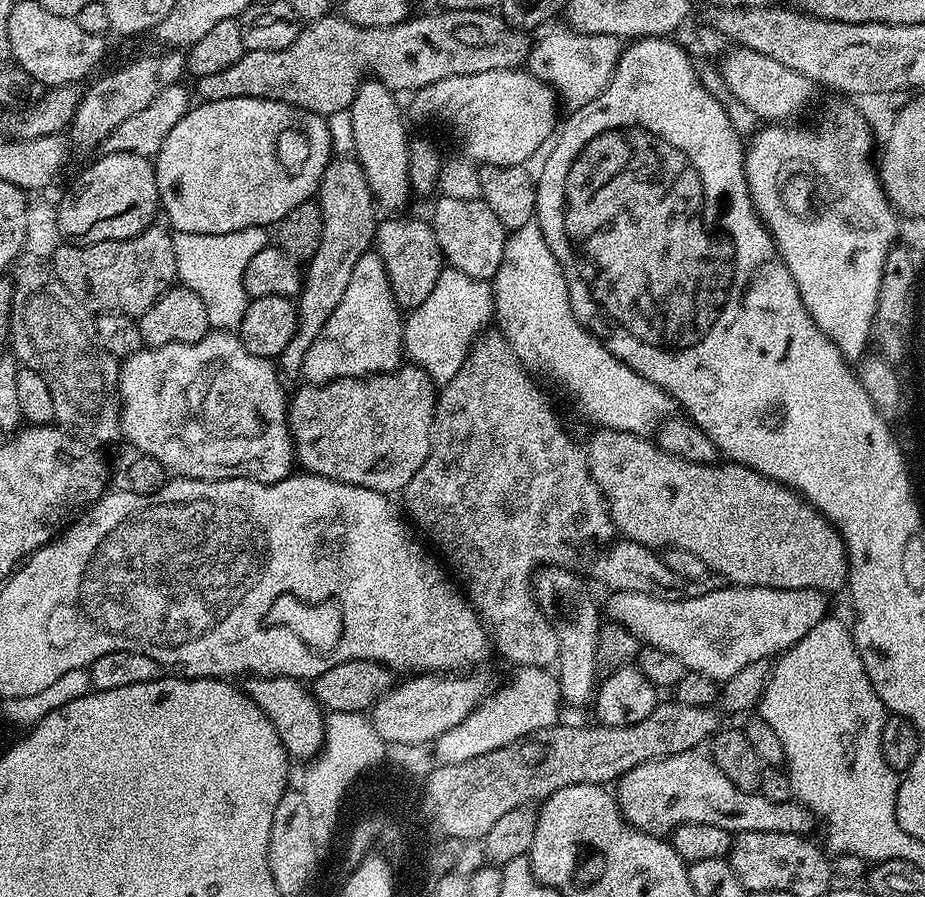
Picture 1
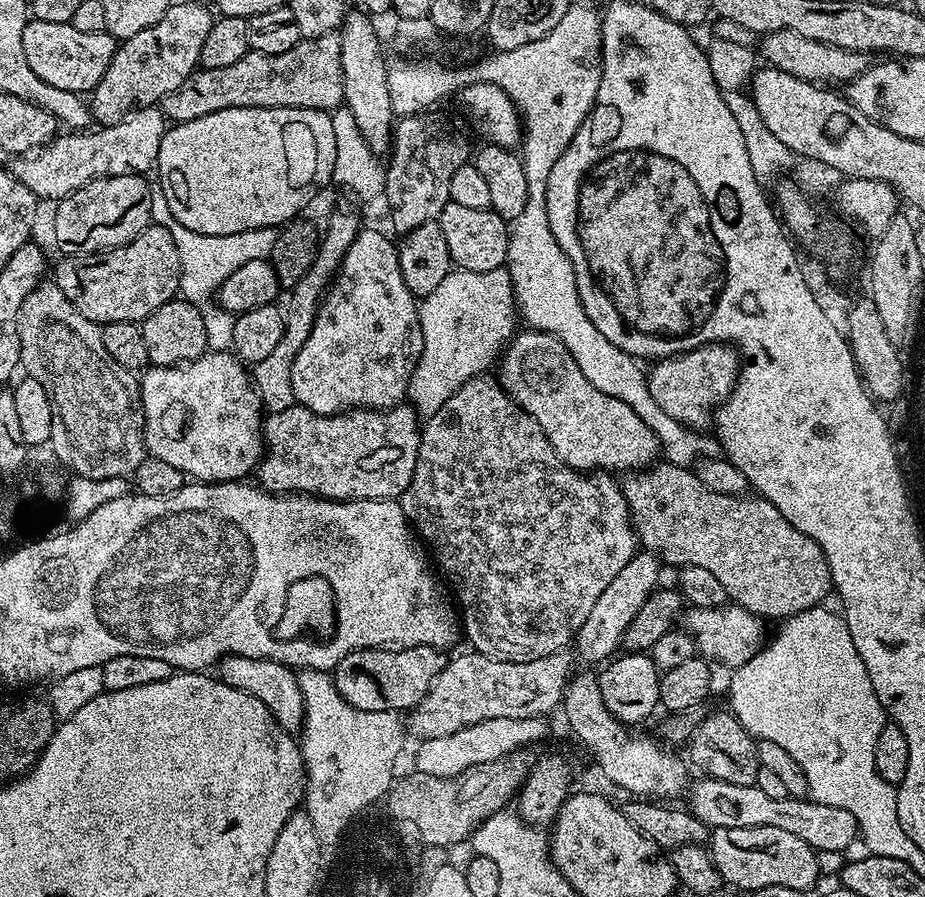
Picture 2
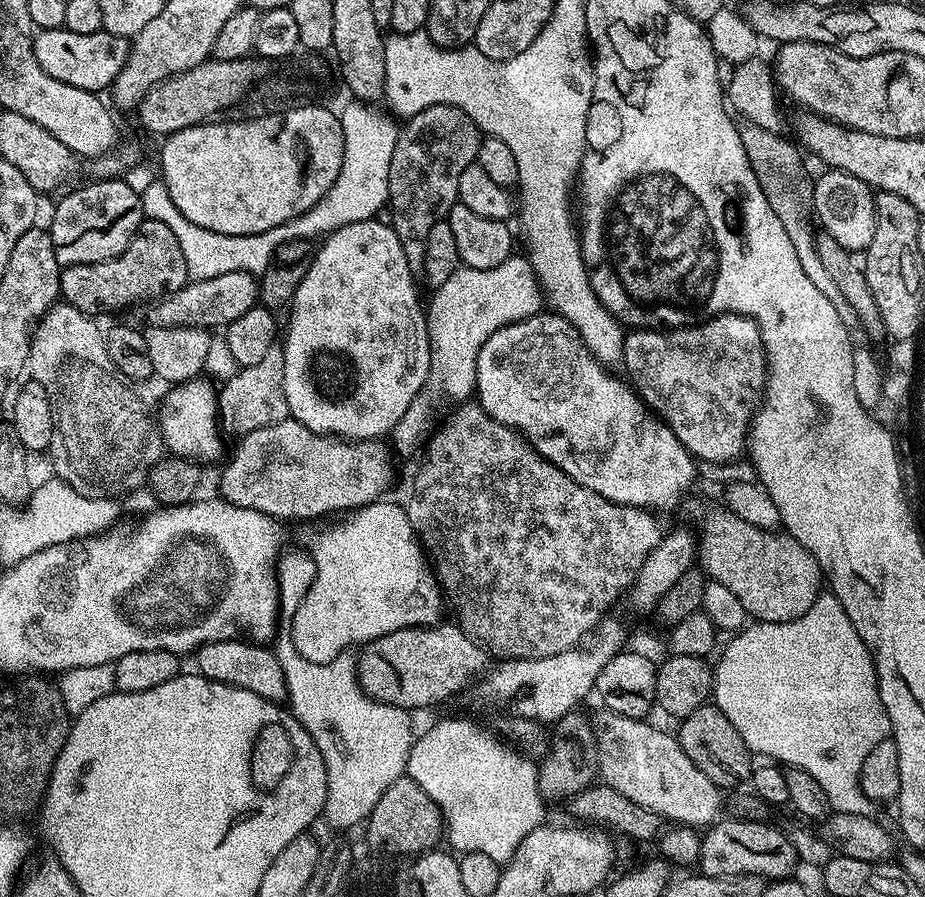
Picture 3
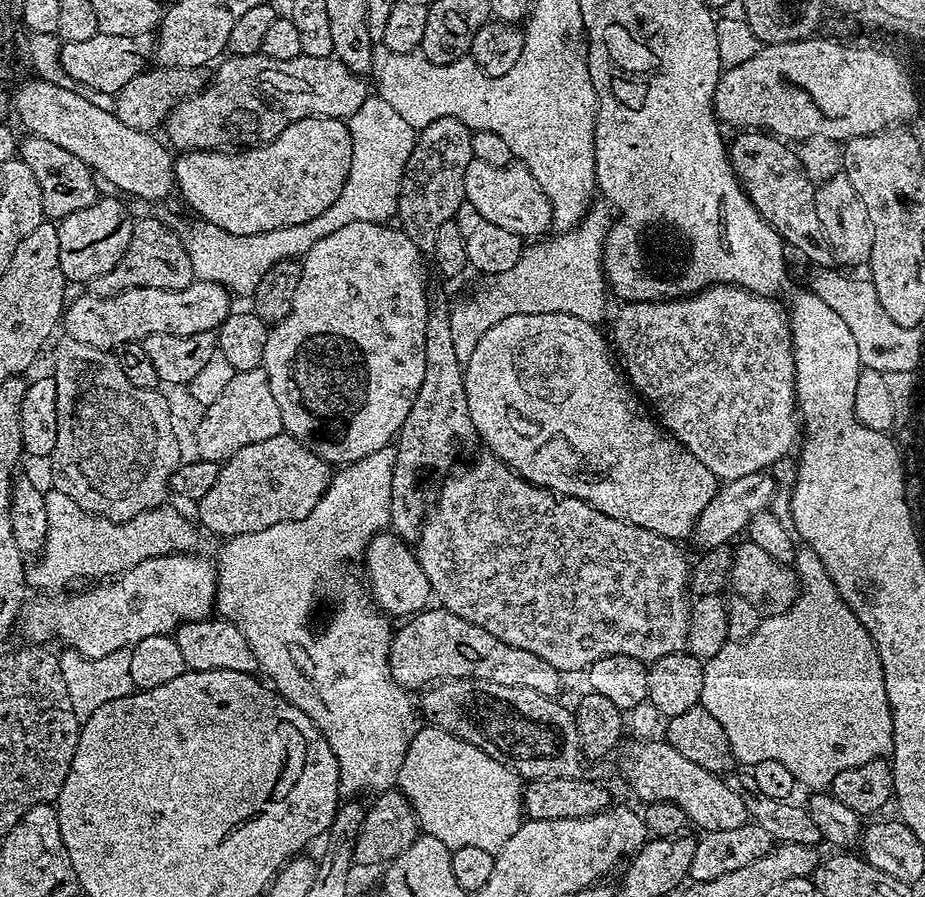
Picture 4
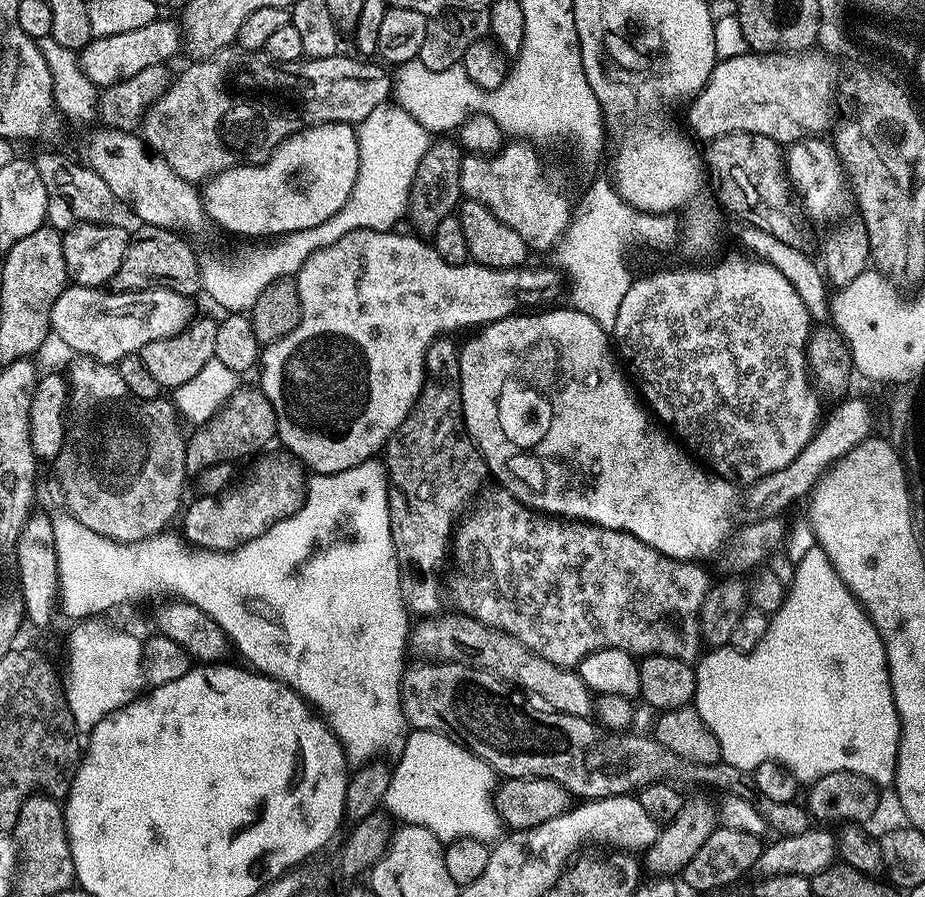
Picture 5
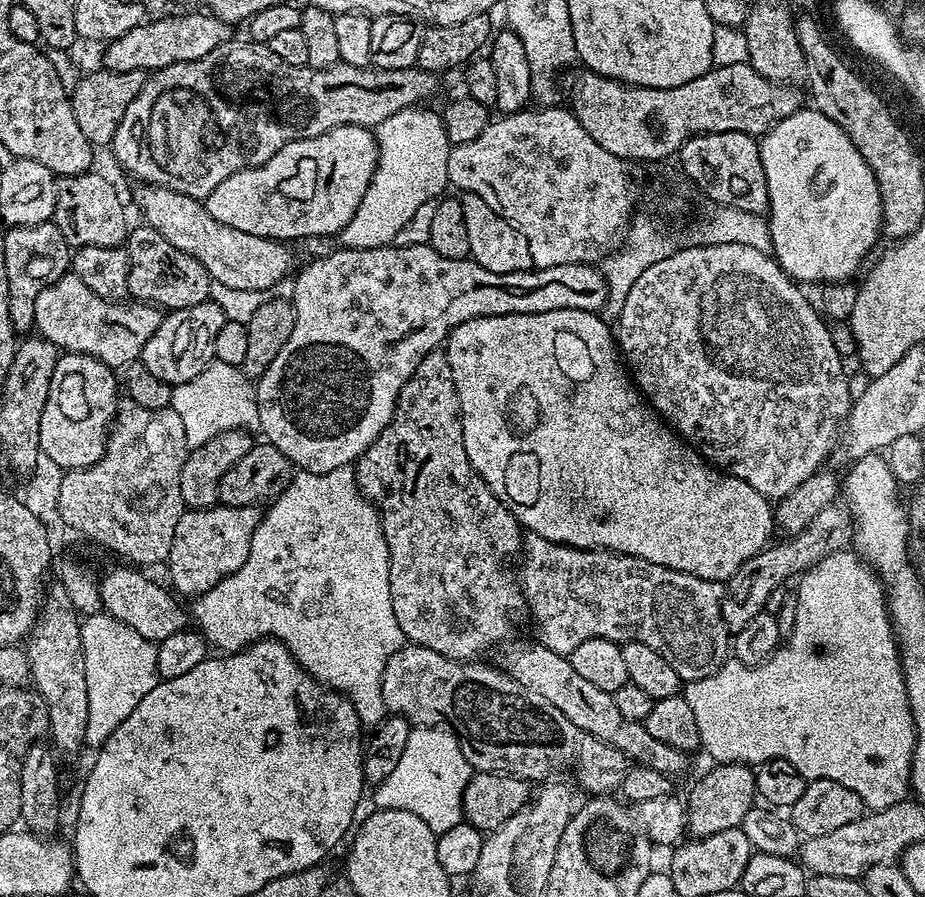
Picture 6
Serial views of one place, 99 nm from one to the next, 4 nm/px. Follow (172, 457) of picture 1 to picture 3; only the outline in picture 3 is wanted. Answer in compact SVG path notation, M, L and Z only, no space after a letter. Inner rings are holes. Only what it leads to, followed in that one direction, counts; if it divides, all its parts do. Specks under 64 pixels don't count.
M197 378L167 389L168 397L158 411L158 419L164 447L169 453L187 456L197 462L219 458L224 444L220 441L222 429L218 423L218 392L211 386L207 379Z

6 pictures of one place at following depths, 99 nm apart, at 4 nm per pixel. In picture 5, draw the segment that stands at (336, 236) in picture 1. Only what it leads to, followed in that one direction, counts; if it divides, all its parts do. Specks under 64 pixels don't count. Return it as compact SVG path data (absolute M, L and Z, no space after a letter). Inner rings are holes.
M237 391L224 407L211 416L206 423L195 429L193 436L187 437L186 470L189 474L199 474L215 464L237 462L243 456L252 456L259 448L267 446L276 436L276 419L263 391Z

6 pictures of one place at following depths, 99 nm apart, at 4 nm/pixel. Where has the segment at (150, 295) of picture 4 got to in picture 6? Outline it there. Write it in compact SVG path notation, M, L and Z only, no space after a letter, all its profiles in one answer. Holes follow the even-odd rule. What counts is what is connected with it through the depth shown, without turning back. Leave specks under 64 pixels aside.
M65 274L61 280L47 284L42 290L42 294L38 296L38 306L34 308L34 318L35 331L43 339L56 345L57 349L78 356L93 356L95 360L101 360L107 368L123 370L139 361L146 342L150 342L154 330L158 330L162 312L154 304L103 300L101 296L94 294L94 290L90 290L90 286L86 286L86 282L71 274Z

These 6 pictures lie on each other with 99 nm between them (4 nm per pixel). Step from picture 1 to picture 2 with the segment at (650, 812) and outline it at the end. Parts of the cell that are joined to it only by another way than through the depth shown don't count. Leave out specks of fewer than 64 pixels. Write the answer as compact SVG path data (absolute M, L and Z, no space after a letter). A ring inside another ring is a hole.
M700 778L690 788L692 804L690 810L707 824L709 829L718 828L749 828L750 826L778 826L778 830L787 830L802 838L817 853L822 851L849 851L852 843L857 843L858 829L854 814L842 810L842 806L826 806L811 798L800 799L787 796L786 798L770 798L763 790L758 790L755 784L750 786L734 786L734 782L722 782L711 778Z

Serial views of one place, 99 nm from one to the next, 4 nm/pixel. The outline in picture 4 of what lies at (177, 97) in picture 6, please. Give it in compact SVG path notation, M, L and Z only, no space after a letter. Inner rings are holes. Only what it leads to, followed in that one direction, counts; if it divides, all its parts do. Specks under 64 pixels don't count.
M263 54L254 56L229 55L215 65L216 73L201 92L189 96L177 104L166 121L168 128L167 143L176 150L243 150L255 148L261 144L269 144L286 126L298 122L302 118L321 116L344 120L352 116L362 102L366 102L370 89L363 75L351 72L341 60L332 56L310 58L303 54L289 60L275 60Z

